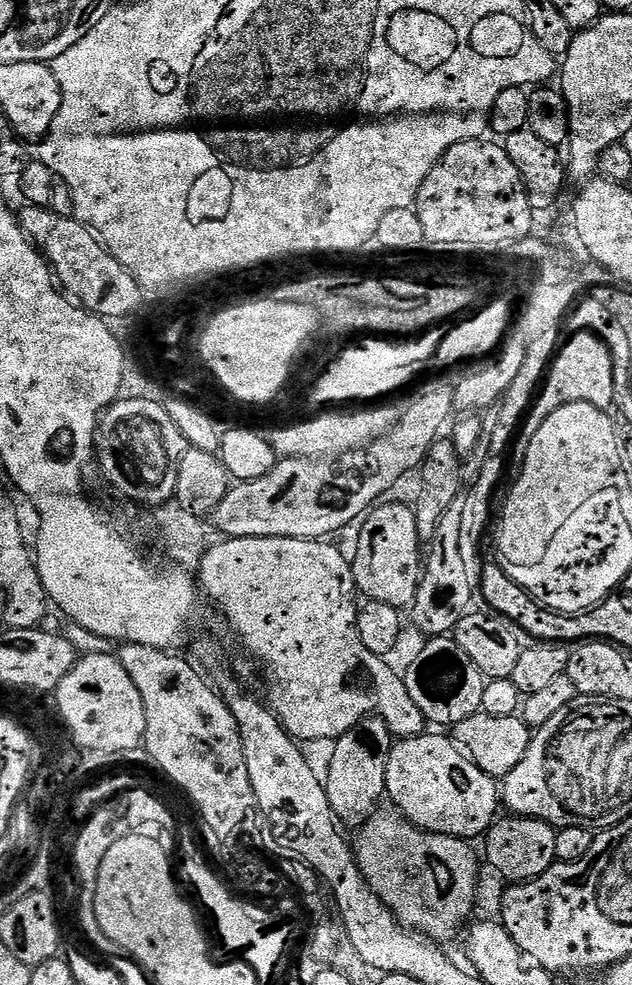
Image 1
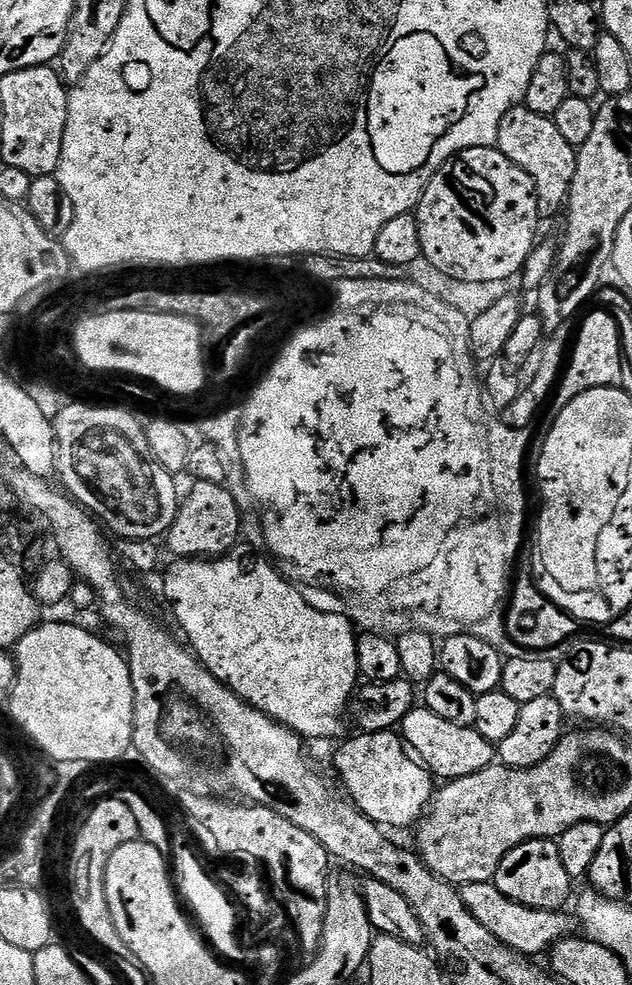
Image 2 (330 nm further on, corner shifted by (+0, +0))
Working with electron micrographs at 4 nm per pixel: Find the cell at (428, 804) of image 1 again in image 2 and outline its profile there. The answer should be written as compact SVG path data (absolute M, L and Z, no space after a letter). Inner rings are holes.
M361 731L357 735L353 740L345 739L345 744L336 752L336 772L344 783L343 791L359 812L366 814L375 824L388 830L408 828L412 823L413 827L427 813L432 802L432 773L409 751L395 731Z

